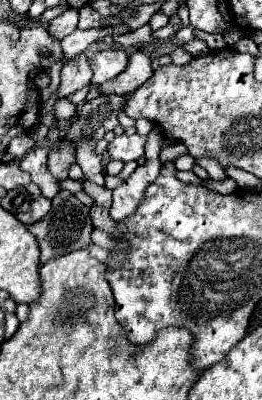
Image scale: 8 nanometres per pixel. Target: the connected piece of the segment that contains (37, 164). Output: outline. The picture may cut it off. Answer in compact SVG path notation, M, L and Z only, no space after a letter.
M35 147L19 161L19 167L21 171L31 175L31 181L41 187L45 197L53 199L61 189L59 189L59 181L53 179L53 175L47 169L47 153L49 153L47 147Z

